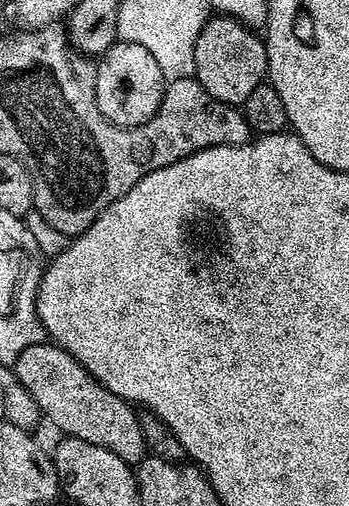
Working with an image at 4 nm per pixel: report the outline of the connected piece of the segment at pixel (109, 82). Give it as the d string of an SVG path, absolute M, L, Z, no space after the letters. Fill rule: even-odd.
M115 41L107 53L103 53L94 71L96 103L104 115L114 125L136 127L148 123L162 102L164 78L160 63L156 63L147 49L140 43Z

